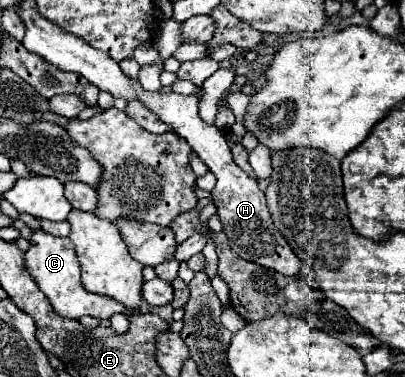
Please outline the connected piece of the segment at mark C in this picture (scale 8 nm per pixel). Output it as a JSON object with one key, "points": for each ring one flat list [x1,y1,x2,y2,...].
{"points":[[34,230,32,238,30,238,30,248,24,252,24,266,32,274,32,278,40,286,40,290,46,294,46,298,50,300,54,312,64,318,78,320,78,318,90,314,98,320,106,320,116,312,130,314,130,310,126,310,116,300,104,298,100,294,92,294,80,284,80,264,78,264,76,250,74,250,74,244,70,242,70,238,58,238,48,232]]}

